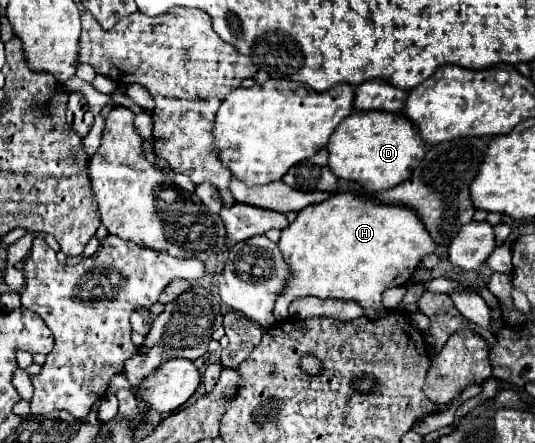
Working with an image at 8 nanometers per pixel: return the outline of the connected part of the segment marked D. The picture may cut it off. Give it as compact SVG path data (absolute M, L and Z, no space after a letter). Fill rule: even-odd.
M353 111L331 135L327 143L329 167L339 179L355 181L371 193L391 189L419 165L427 153L427 143L419 137L419 129L401 113L387 111Z

